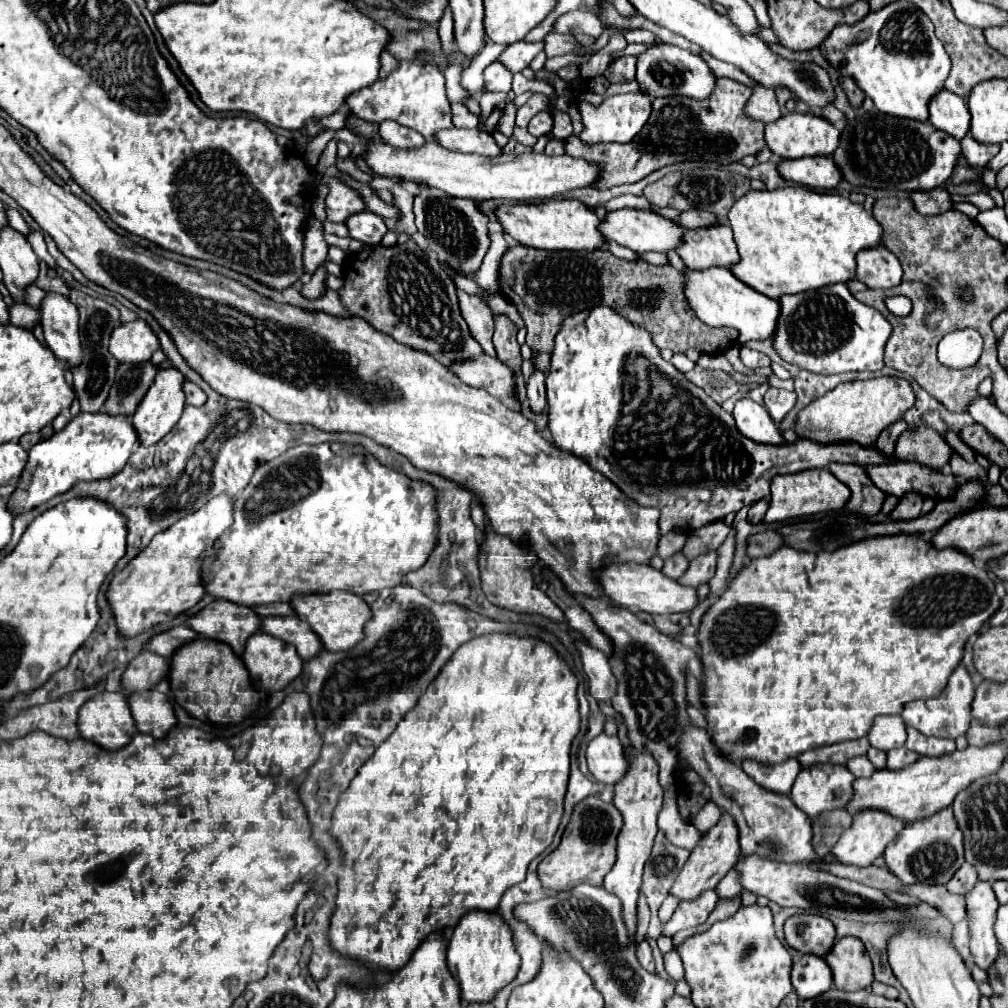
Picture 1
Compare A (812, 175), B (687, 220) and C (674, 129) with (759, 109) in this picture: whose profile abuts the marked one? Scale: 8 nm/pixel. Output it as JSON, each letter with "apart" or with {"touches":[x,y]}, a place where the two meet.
{"A":"apart","B":"apart","C":{"touches":[748,113]}}

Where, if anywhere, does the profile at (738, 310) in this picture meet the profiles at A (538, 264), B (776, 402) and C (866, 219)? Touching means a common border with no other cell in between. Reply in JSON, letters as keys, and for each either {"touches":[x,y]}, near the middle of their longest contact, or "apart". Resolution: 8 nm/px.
{"A":{"touches":[699,318]},"B":"apart","C":{"touches":[751,287]}}

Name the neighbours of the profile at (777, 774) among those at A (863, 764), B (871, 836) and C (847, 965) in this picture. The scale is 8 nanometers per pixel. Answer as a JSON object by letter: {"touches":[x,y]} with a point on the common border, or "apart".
{"A":"apart","B":"apart","C":"apart"}

